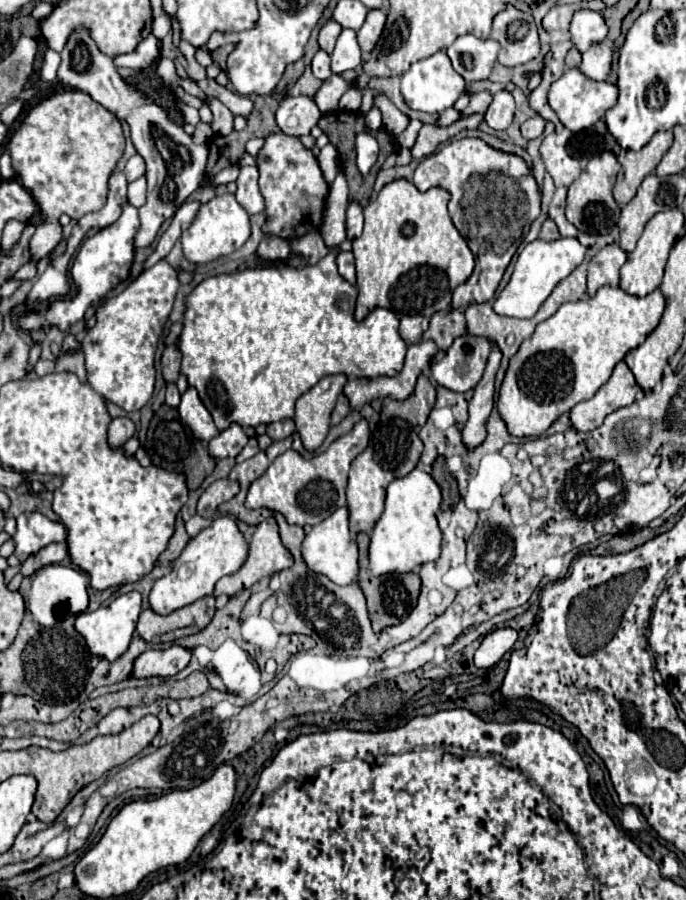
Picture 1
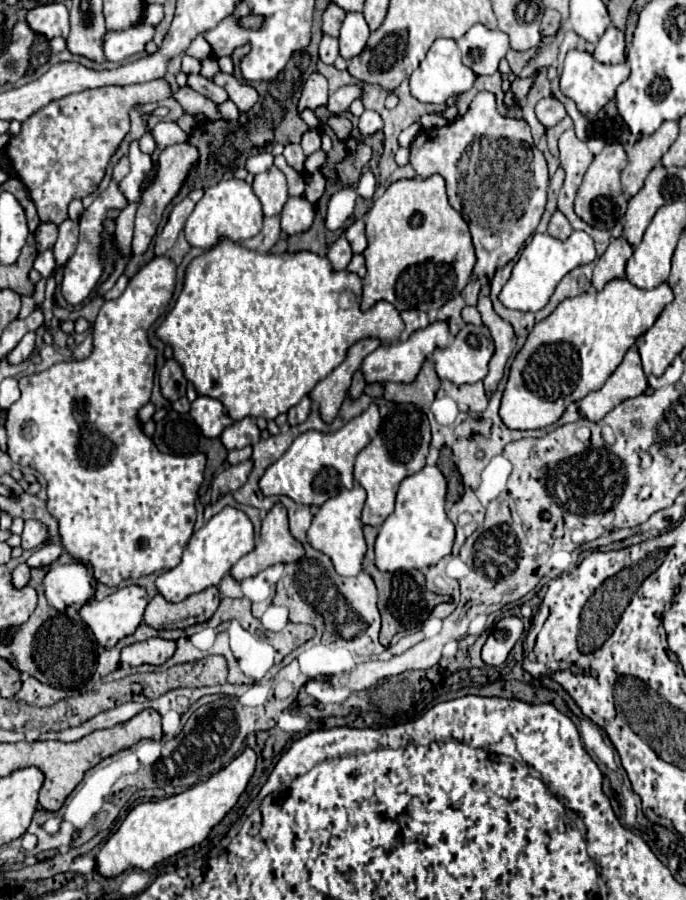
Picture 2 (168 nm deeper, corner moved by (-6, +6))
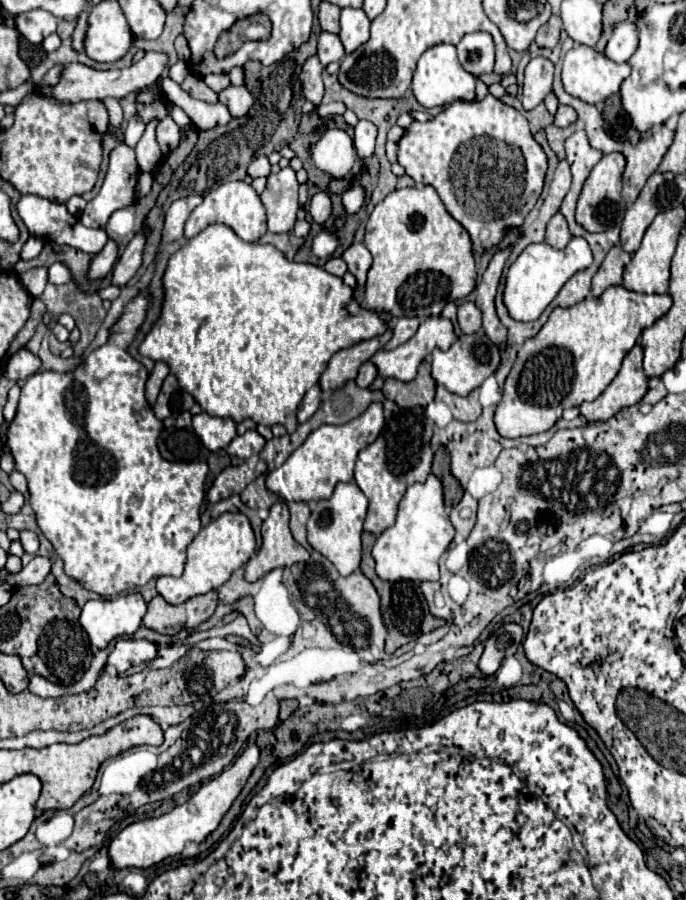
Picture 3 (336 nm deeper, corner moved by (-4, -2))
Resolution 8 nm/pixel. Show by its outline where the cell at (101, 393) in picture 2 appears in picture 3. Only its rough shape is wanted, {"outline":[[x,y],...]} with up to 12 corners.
{"outline":[[129,354],[35,372],[7,430],[41,532],[103,598],[181,576],[207,462],[167,462]]}

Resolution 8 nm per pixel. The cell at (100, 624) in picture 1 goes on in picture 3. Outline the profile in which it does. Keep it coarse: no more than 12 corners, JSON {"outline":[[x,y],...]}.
{"outline":[[141,594],[91,600],[81,610],[89,642],[133,636],[147,612]]}

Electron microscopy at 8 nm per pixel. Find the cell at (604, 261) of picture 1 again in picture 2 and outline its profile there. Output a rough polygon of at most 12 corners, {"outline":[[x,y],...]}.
{"outline":[[617,238],[593,268],[593,288],[625,278],[633,254],[627,240]]}

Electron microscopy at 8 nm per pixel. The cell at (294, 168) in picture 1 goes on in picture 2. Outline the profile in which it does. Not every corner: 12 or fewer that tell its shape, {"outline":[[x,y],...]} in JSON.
{"outline":[[299,144],[285,146],[283,156],[301,174],[305,154]]}

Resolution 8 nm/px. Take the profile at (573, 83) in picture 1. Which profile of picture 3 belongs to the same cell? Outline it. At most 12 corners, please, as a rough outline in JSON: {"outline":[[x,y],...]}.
{"outline":[[595,48],[563,58],[565,92],[601,104],[631,72]]}

